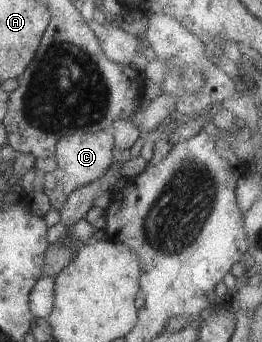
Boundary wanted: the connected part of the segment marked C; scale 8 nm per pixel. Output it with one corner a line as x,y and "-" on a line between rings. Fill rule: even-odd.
107,130
60,138
55,145
56,169
44,174
42,184
43,194
49,199
51,208
59,211
73,189
99,178
112,163
115,153
114,138

